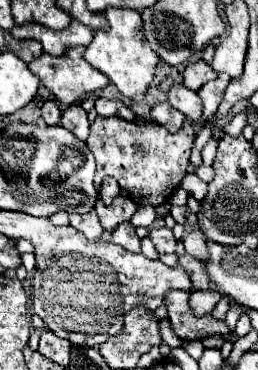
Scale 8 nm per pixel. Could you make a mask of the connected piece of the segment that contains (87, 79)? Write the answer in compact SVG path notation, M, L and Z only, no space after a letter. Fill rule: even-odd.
M74 47L74 49L68 49L60 57L52 57L48 53L42 53L32 63L28 63L28 69L40 77L42 85L48 87L56 95L58 101L62 101L66 105L74 105L80 99L88 97L90 93L94 93L94 91L98 91L98 89L102 89L102 87L106 87L110 83L108 77L104 77L104 73L96 73L96 69L92 69L84 61L84 51L86 51L84 47Z

